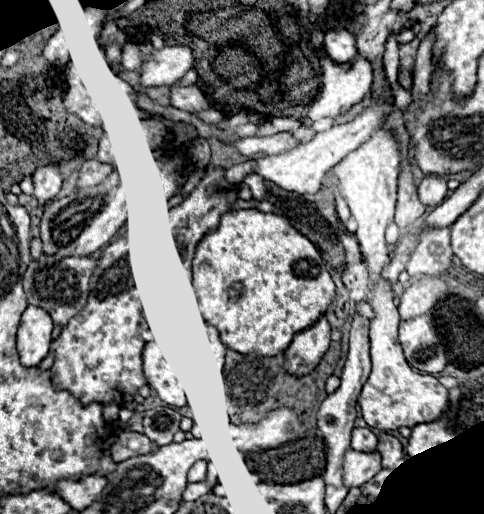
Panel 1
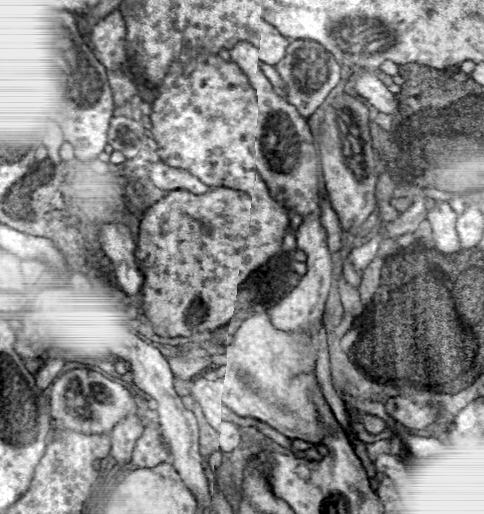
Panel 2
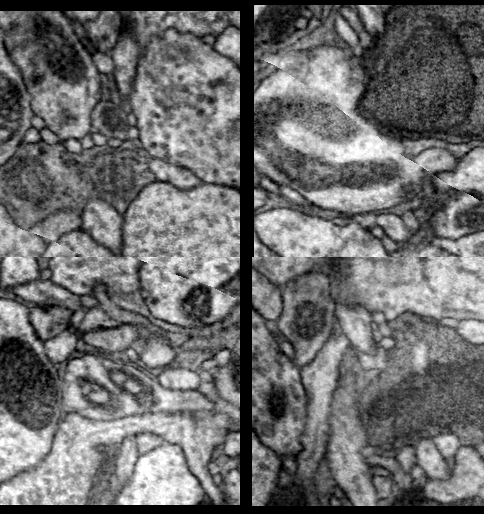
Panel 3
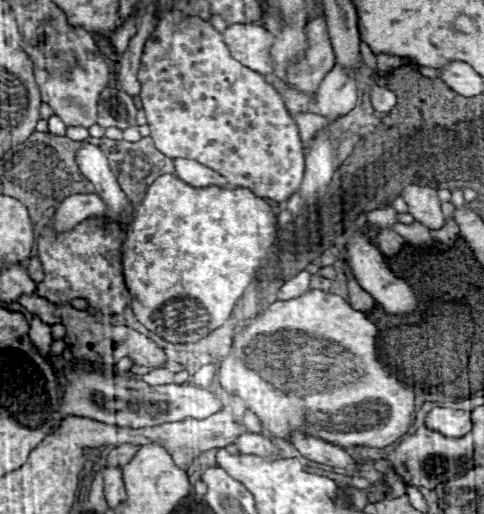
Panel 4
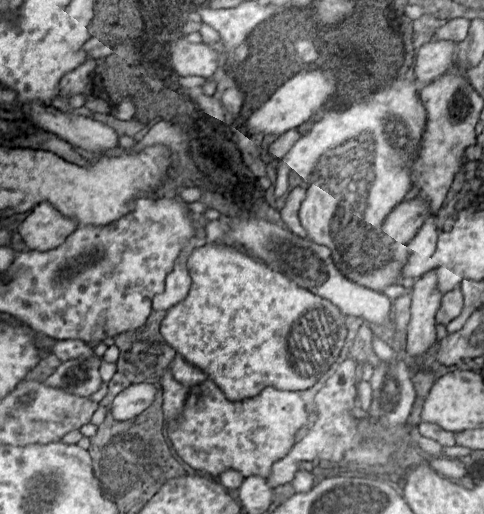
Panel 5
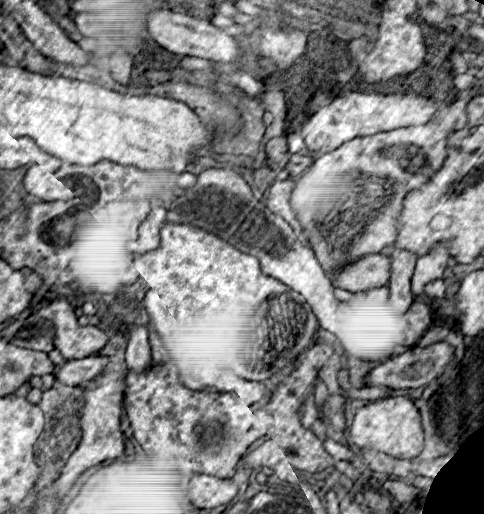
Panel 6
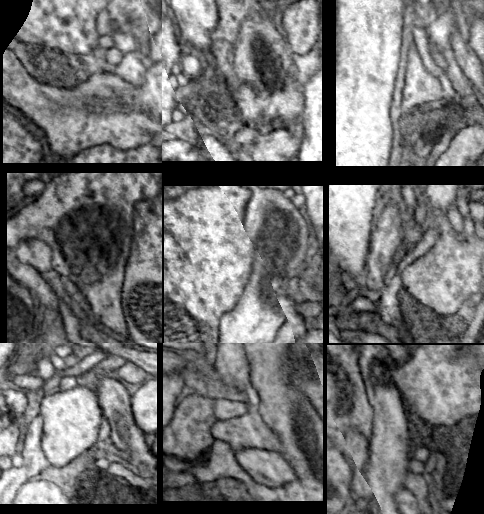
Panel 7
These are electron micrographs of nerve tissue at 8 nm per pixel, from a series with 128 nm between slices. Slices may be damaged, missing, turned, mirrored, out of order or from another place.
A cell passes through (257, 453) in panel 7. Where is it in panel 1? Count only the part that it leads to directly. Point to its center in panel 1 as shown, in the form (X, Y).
(432, 191)

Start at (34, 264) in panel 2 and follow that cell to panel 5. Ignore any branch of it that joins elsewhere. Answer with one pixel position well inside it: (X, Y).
(174, 393)

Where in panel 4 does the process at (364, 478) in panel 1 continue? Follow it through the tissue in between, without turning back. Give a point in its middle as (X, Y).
(13, 281)

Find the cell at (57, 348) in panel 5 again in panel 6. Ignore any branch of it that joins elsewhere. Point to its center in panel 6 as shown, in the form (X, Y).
(77, 341)

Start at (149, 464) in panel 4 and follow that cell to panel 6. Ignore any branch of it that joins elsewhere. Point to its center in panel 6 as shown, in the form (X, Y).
(393, 424)

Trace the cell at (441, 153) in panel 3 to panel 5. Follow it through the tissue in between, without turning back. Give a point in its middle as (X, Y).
(433, 59)

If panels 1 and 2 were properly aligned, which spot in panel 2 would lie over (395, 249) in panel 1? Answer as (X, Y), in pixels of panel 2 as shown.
(181, 405)

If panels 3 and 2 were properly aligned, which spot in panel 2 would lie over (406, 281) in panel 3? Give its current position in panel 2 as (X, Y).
(410, 23)

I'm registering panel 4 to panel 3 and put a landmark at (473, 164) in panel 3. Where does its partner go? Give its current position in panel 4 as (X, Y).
(473, 422)

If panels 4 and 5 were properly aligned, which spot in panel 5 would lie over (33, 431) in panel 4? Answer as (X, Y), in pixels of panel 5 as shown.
(390, 506)

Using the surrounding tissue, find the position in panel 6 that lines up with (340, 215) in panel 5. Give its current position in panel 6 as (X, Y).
(325, 212)

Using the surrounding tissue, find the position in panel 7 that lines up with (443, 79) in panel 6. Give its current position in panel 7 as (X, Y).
(421, 443)

